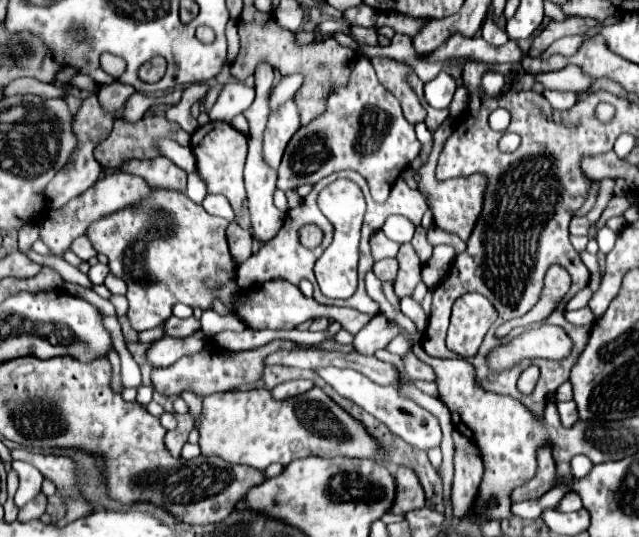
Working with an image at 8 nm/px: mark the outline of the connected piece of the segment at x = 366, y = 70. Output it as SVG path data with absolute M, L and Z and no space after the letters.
M359 57L349 83L345 87L331 89L325 115L321 115L313 123L301 127L287 143L283 161L279 165L277 187L281 191L289 191L289 189L297 189L303 183L317 183L335 171L353 169L367 181L367 185L371 189L371 197L377 203L383 203L389 197L389 191L391 191L393 183L397 181L397 177L403 173L403 169L409 167L413 163L413 159L419 155L419 149L421 149L421 143L415 137L413 125L403 117L397 97L379 83L371 61L365 57Z

